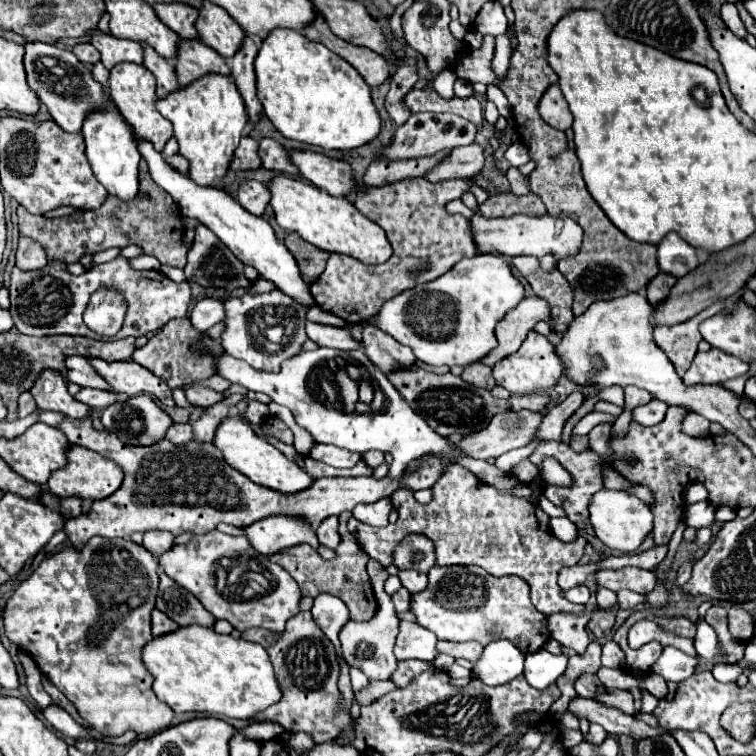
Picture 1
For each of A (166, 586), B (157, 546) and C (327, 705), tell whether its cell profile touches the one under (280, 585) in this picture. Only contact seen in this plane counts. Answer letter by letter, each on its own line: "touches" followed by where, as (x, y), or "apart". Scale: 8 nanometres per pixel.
A: touches (189, 592)
B: touches (165, 551)
C: touches (270, 630)

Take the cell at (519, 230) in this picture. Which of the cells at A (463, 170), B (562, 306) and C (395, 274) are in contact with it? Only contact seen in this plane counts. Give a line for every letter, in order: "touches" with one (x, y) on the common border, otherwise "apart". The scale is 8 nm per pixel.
A: apart
B: touches (524, 254)
C: touches (472, 237)

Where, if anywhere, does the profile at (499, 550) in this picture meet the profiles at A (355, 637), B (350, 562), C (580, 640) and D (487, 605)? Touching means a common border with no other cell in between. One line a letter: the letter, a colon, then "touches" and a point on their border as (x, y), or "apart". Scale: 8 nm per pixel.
A: touches (377, 561)
B: touches (356, 538)
C: touches (566, 613)
D: touches (500, 576)

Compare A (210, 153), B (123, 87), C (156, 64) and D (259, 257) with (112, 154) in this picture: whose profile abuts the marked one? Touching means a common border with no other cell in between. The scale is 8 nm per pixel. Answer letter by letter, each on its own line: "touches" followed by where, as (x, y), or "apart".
A: apart
B: touches (124, 119)
C: apart
D: touches (137, 147)

